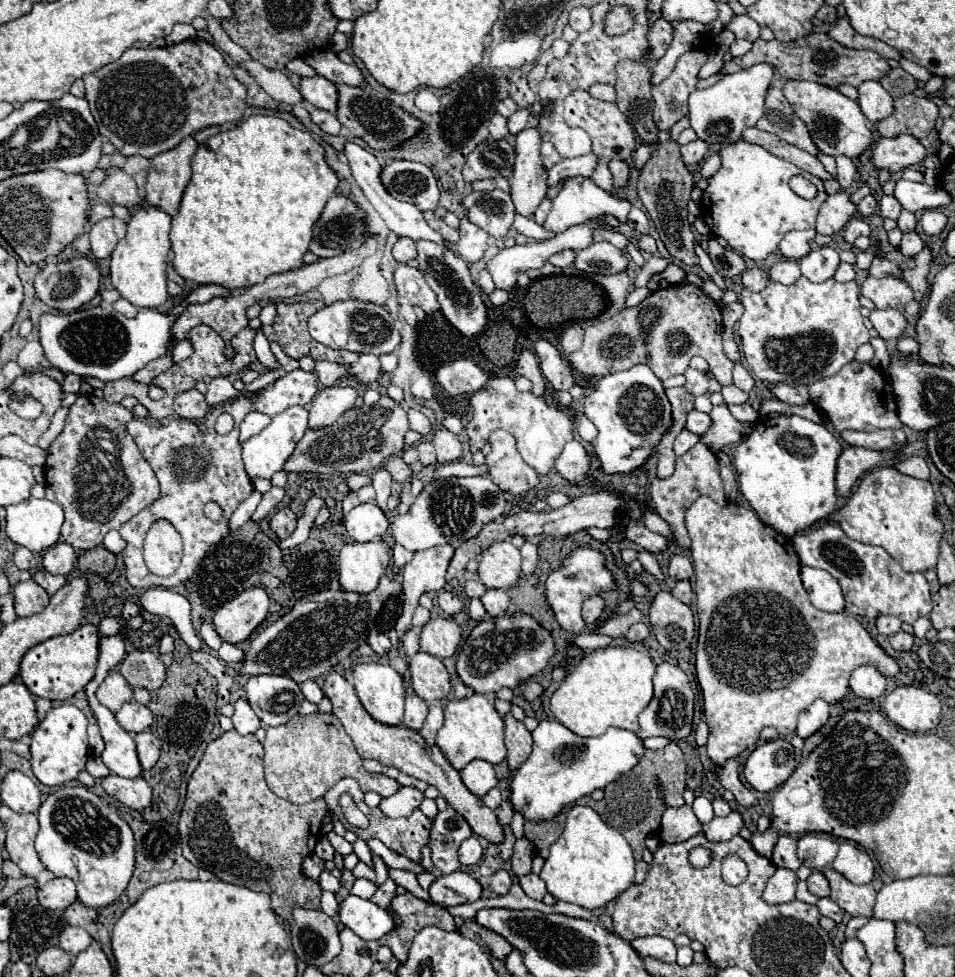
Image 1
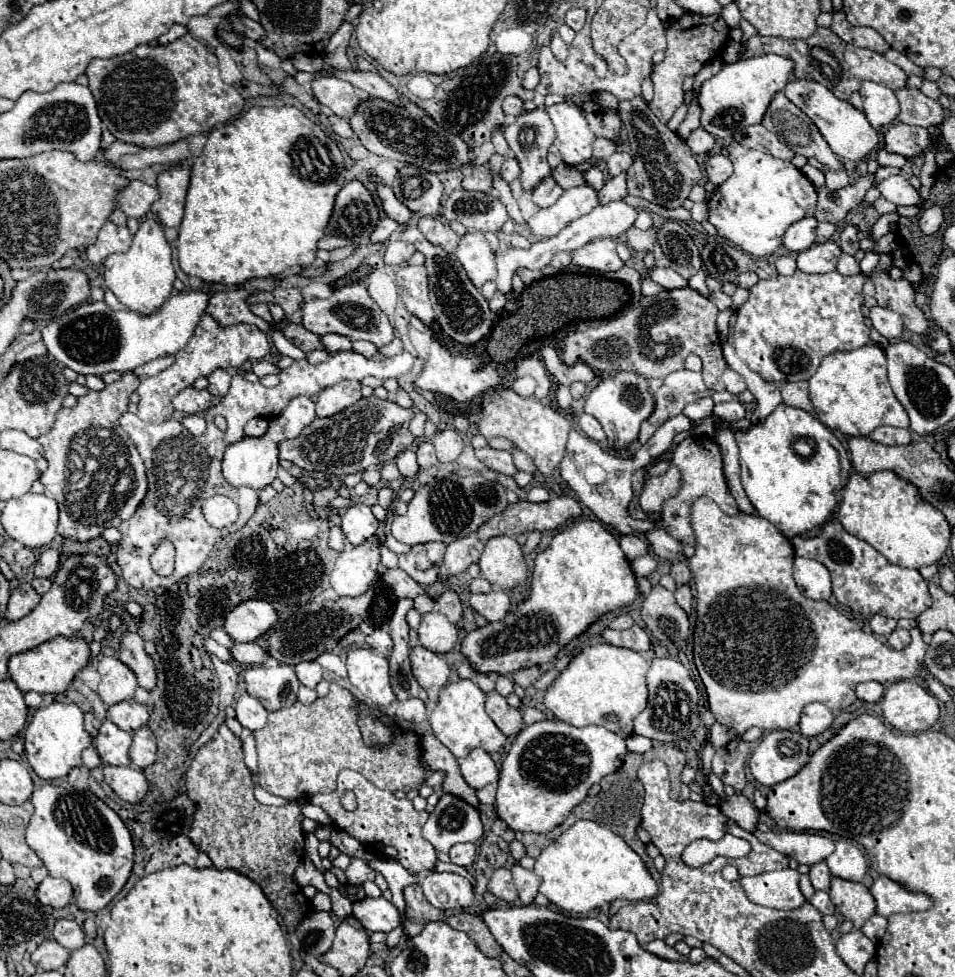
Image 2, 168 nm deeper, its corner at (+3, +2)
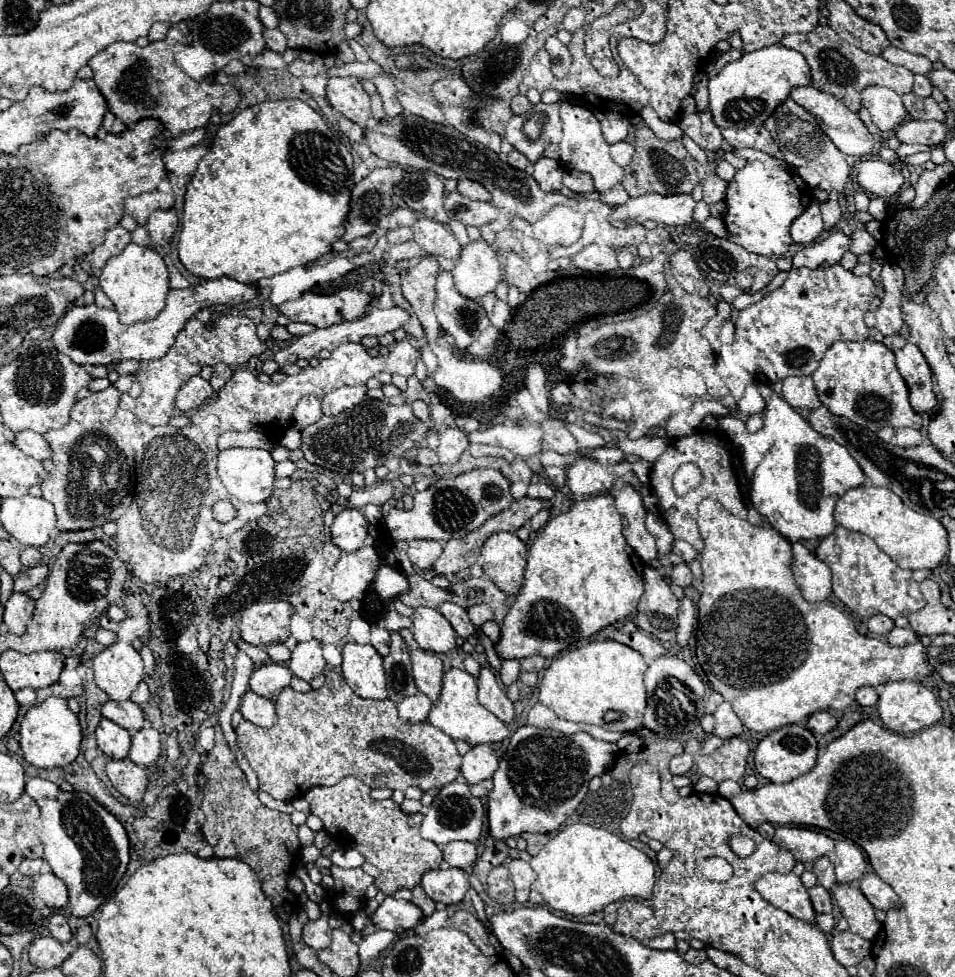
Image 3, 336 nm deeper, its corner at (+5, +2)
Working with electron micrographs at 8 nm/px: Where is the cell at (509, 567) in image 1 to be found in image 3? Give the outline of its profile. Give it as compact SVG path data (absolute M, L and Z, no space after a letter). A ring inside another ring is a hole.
M496 532L484 542L478 564L486 578L490 578L502 592L514 596L522 586L526 554L528 544L524 544L516 534Z

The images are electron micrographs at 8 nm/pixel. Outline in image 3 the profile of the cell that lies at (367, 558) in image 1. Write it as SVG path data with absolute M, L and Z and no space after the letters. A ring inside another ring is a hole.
M362 546L356 552L342 554L334 566L334 582L330 592L342 600L362 600L380 568L381 559L372 546Z

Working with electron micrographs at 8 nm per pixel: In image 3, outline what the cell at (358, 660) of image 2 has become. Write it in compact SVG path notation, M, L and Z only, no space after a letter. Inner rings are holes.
M350 642L342 648L342 656L342 676L358 696L372 700L388 698L382 656L370 644Z

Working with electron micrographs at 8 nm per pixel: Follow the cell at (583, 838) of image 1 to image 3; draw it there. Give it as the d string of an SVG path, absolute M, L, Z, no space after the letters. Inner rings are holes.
M570 824L562 828L536 856L532 856L530 866L538 874L532 890L536 890L552 910L570 916L598 912L622 898L652 898L656 884L654 862L642 850L590 824Z

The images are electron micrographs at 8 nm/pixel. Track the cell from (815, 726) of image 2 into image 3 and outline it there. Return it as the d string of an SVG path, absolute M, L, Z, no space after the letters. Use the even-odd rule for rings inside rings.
M818 710L816 714L810 714L806 720L806 728L812 730L814 734L824 734L832 730L834 726L836 726L836 716L826 710Z

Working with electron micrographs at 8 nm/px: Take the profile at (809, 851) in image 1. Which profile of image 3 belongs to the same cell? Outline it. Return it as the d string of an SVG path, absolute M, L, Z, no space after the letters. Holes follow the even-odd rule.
M778 826L774 842L790 850L800 862L814 862L820 856L826 856L834 846L834 840L826 834L800 826Z

